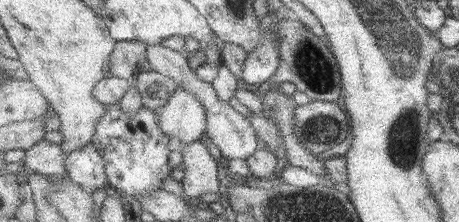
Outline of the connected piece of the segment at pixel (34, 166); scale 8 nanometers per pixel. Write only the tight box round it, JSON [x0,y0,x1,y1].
[22,140,65,176]

